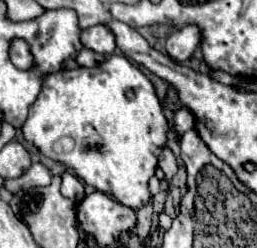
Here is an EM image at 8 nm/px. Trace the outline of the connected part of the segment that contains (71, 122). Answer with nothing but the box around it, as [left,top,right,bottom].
[22,55,170,211]

